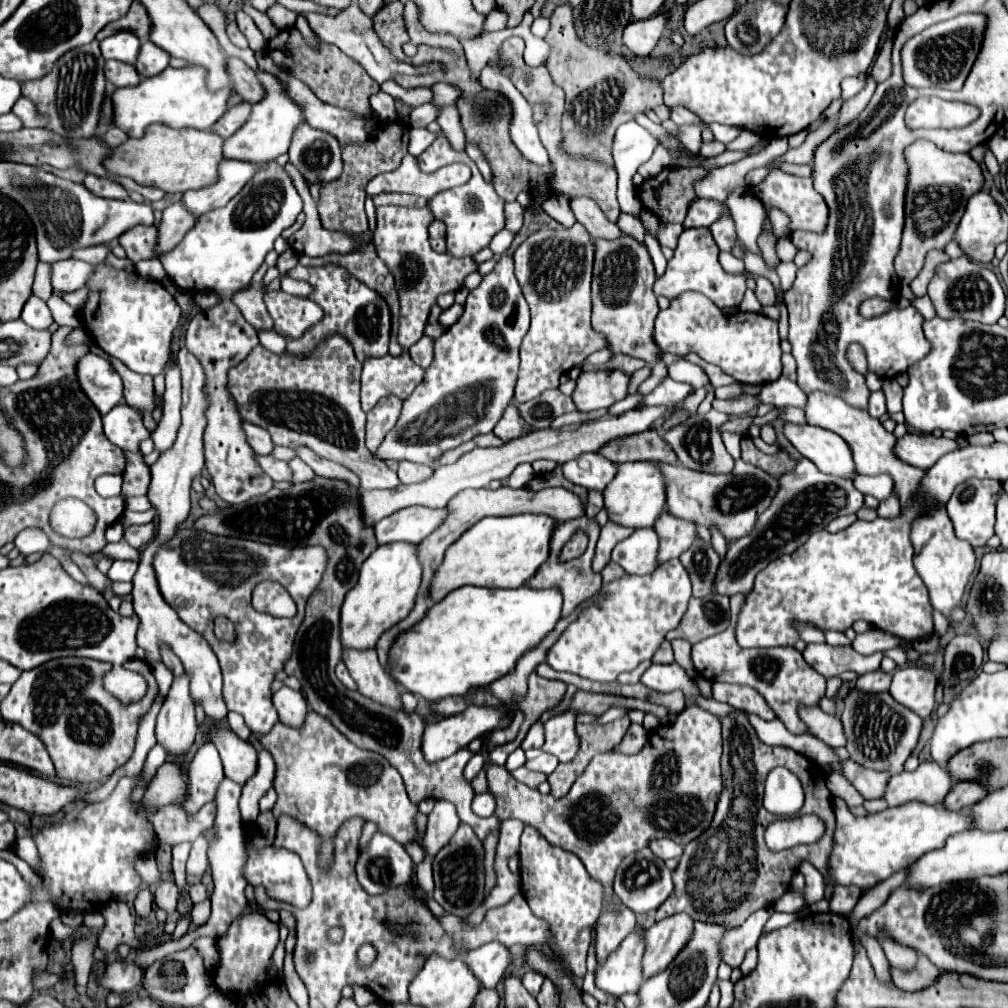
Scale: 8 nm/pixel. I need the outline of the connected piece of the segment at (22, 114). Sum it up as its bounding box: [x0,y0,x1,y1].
[12,96,46,128]

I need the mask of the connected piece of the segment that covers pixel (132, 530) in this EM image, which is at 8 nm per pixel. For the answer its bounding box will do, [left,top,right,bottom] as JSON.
[124,522,156,548]

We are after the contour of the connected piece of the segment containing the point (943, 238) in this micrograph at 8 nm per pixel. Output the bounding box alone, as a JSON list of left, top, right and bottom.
[896,140,984,284]

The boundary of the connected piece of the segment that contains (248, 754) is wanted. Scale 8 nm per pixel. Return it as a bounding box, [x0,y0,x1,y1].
[206,724,258,784]

